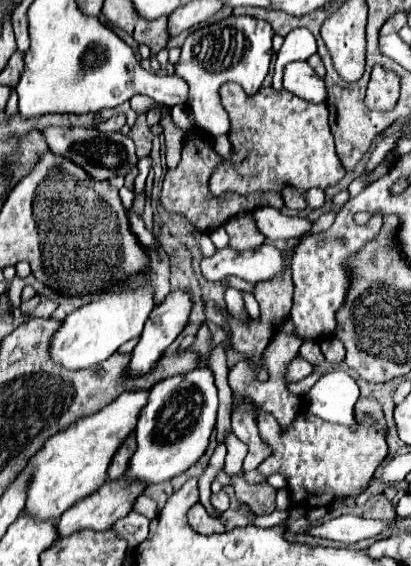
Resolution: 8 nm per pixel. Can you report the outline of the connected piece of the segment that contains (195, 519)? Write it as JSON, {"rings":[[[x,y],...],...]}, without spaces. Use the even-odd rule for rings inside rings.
{"rings":[[[195,504],[195,508],[191,508],[189,524],[199,534],[217,534],[217,532],[221,534],[221,532],[225,532],[225,522],[209,516],[201,504]]]}

